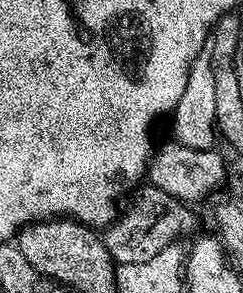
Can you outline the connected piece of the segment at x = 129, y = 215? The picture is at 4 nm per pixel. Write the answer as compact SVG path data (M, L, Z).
M152 185L138 186L120 208L117 218L104 228L105 248L117 265L151 261L155 253L159 253L167 245L184 240L184 235L189 235L196 229L197 219L193 216L193 211L190 204L171 197L171 193L163 193L163 189Z

